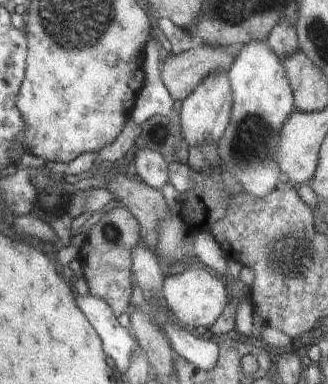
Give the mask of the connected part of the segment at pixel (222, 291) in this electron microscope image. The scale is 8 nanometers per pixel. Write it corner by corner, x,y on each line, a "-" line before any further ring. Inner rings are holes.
201,264
192,265
176,275
165,276
162,293
168,308
176,315
179,323
189,330
200,325
210,329
230,302
224,281

